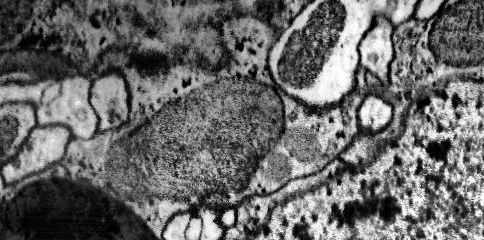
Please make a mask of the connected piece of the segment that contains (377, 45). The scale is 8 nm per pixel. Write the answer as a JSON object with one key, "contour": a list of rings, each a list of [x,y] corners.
{"contour":[[[378,20],[378,24],[370,28],[370,32],[364,36],[360,44],[360,66],[374,74],[382,84],[390,84],[388,72],[392,60],[392,28],[390,24],[386,24],[386,20]]]}

